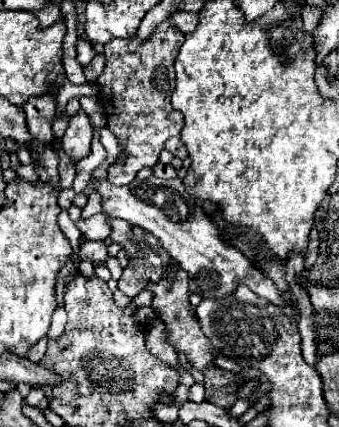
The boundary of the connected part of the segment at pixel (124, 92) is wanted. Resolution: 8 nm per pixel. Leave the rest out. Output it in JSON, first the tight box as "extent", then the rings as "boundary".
{"extent":[98,21,184,185],"boundary":[[[166,21],[162,23],[162,27],[158,27],[158,31],[154,31],[154,35],[146,43],[138,43],[138,39],[130,37],[130,39],[112,39],[104,47],[106,65],[104,65],[102,75],[98,77],[98,83],[102,89],[102,103],[106,105],[108,127],[112,129],[112,133],[118,137],[118,141],[124,145],[128,153],[124,163],[112,165],[108,169],[108,181],[114,185],[128,185],[142,167],[156,165],[158,155],[164,149],[164,143],[170,137],[178,135],[182,129],[182,115],[178,115],[178,111],[174,111],[170,105],[170,93],[174,91],[174,83],[176,83],[174,81],[174,59],[182,43],[184,43],[184,35],[178,29],[174,29],[170,21]]]}

